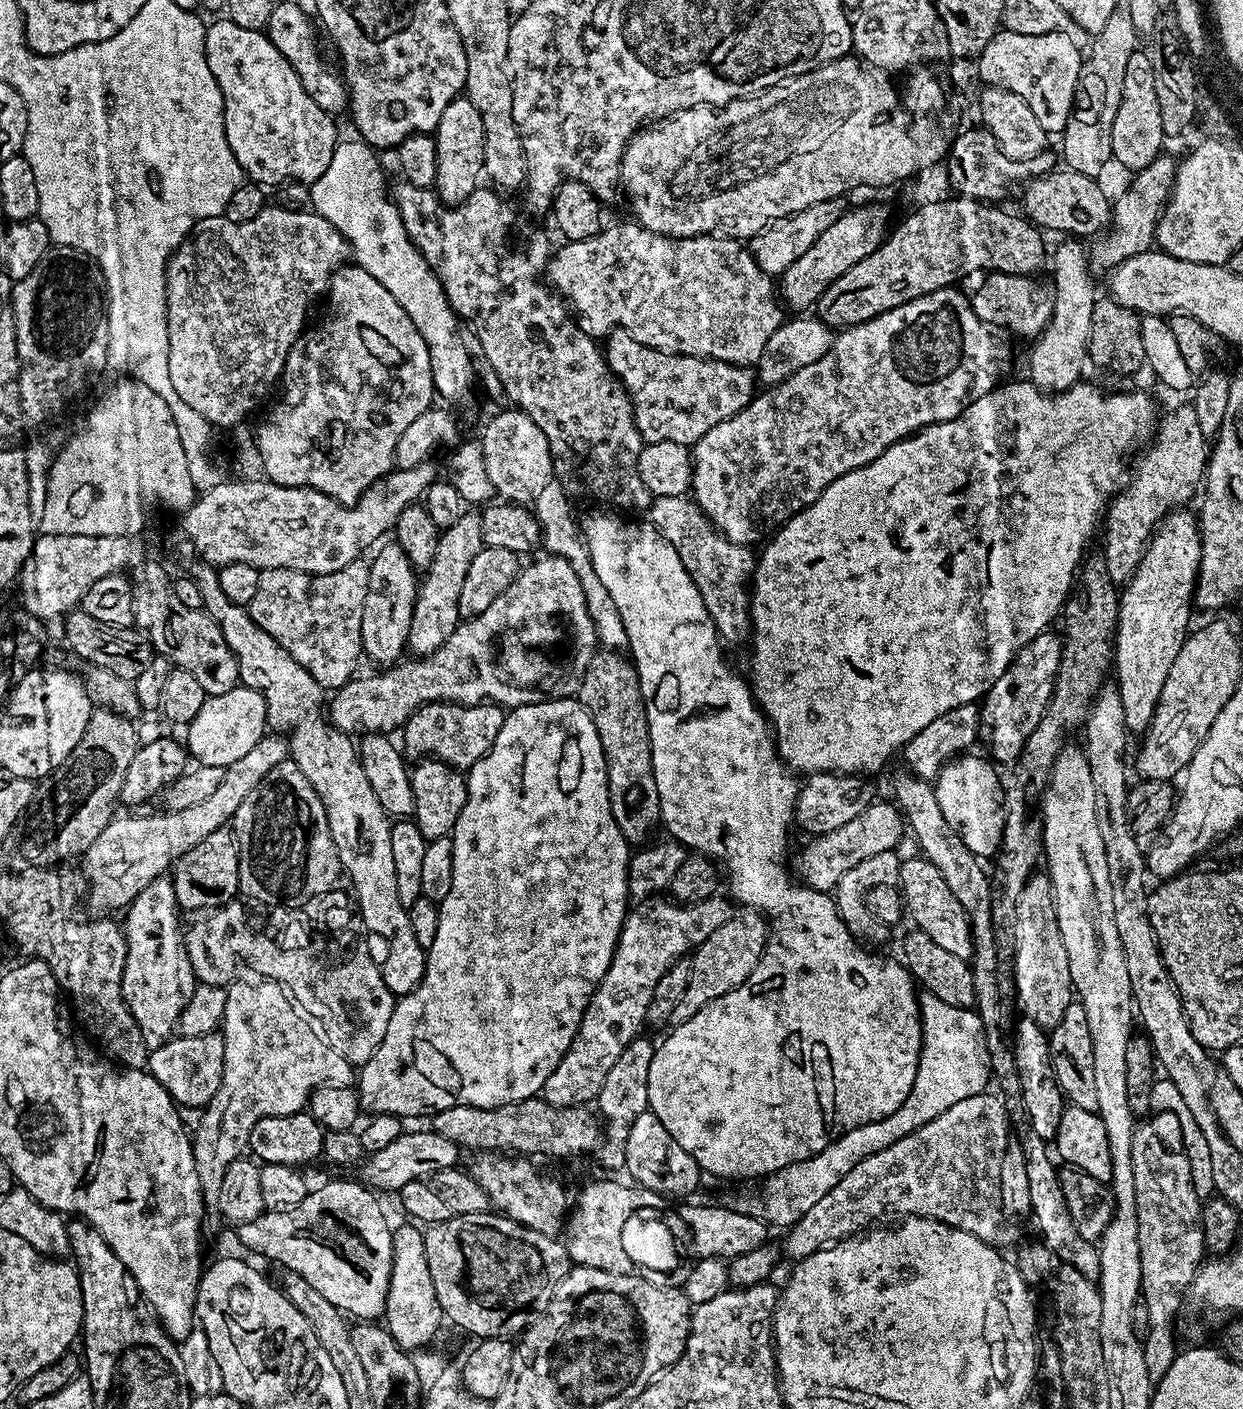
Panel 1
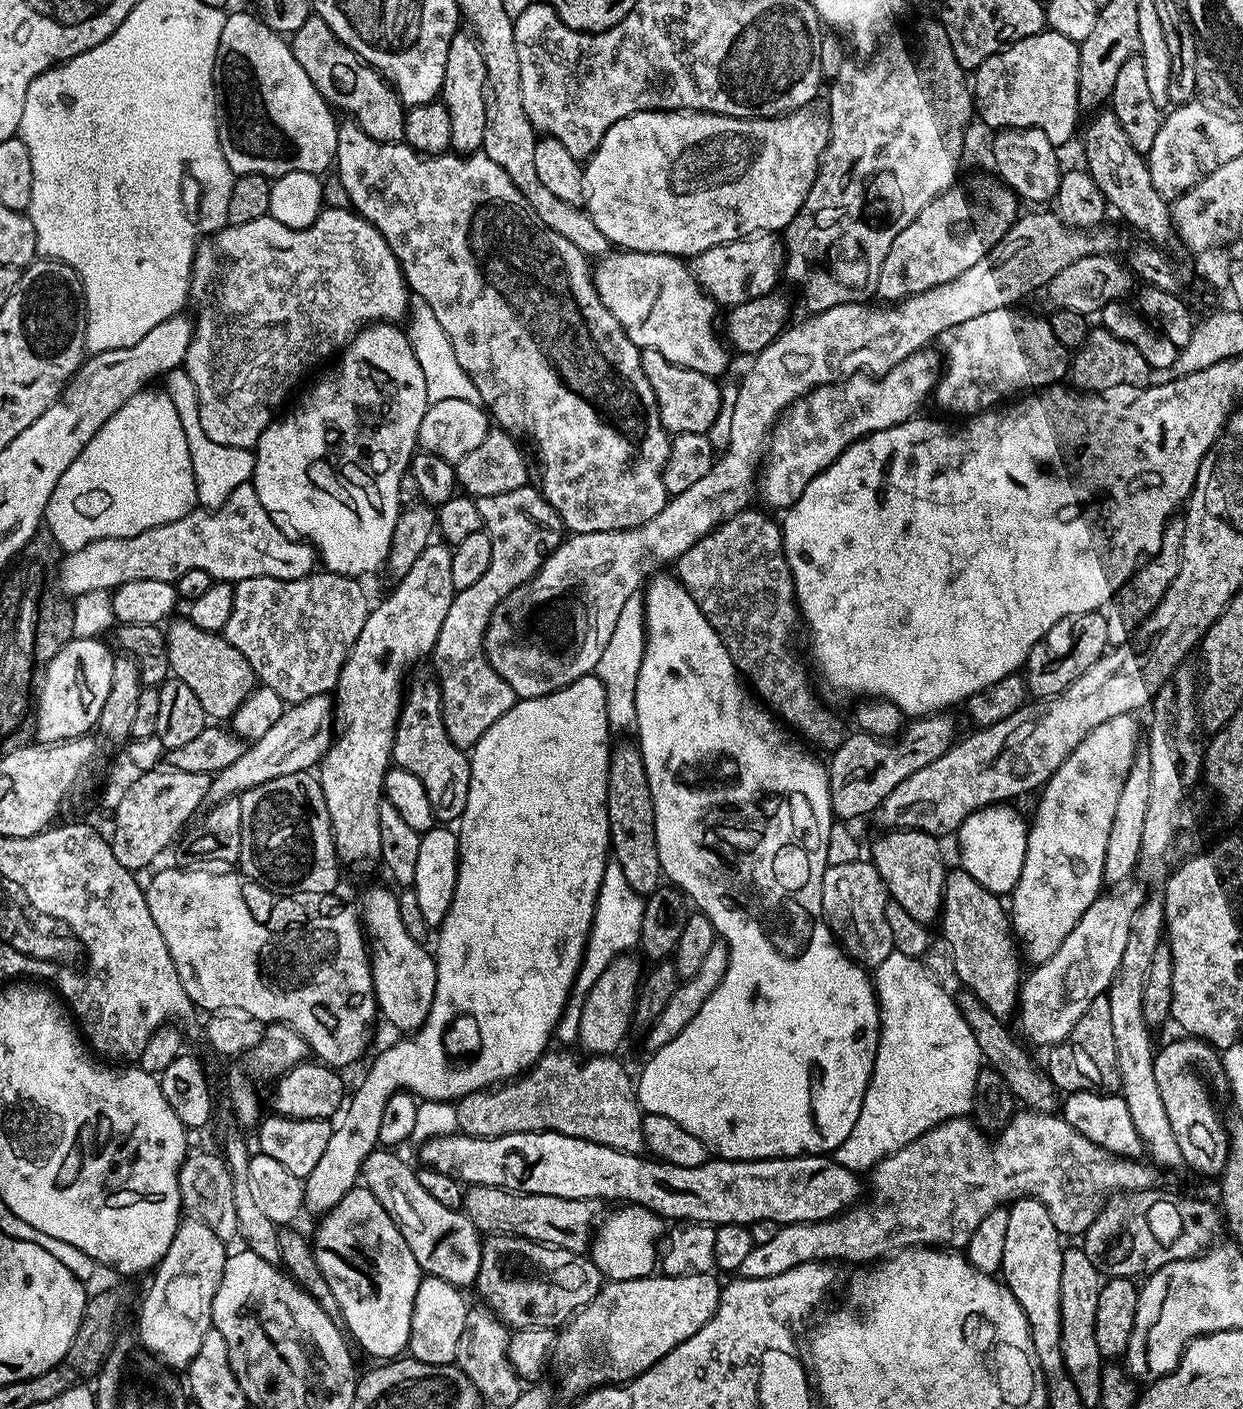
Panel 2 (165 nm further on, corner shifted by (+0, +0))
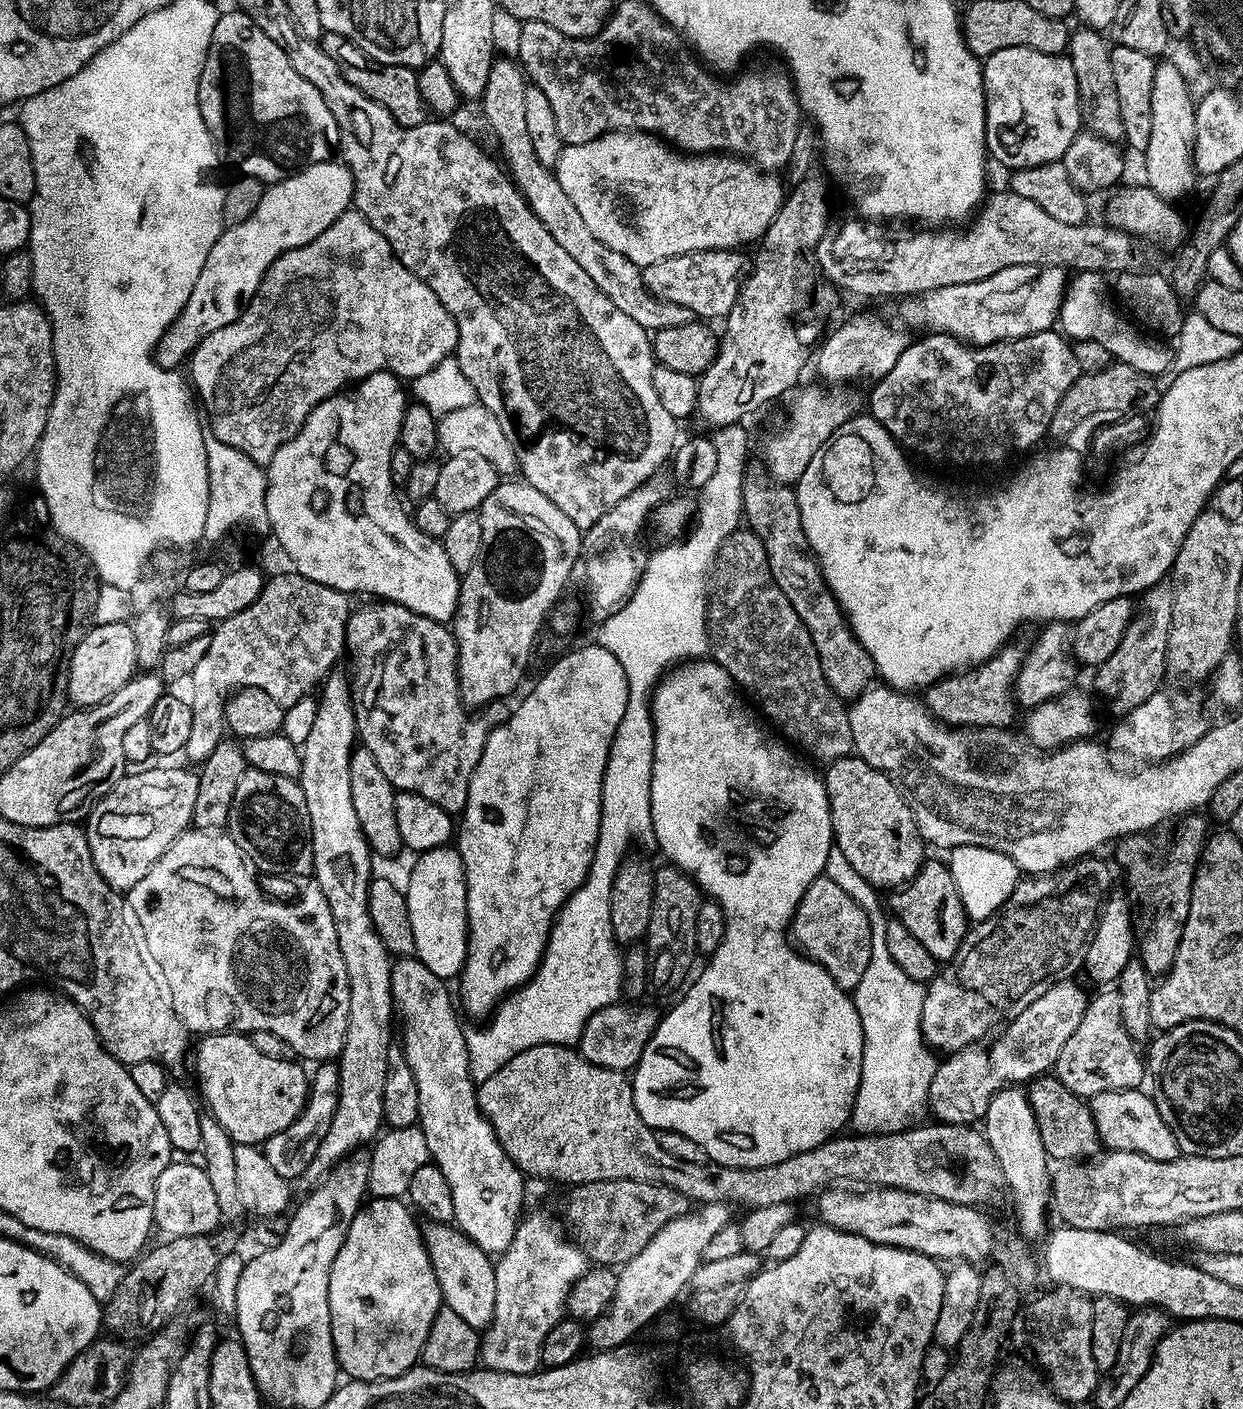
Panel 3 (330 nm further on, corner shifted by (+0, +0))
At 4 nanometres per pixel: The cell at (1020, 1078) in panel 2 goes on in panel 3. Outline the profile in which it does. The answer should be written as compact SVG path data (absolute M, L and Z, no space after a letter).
M1046 1074L1034 1080L1027 1089L1028 1101L1034 1111L1035 1122L1042 1137L1043 1148L1049 1159L1079 1162L1093 1159L1102 1148L1097 1134L1091 1105L1072 1091L1067 1090L1062 1082L1052 1074Z

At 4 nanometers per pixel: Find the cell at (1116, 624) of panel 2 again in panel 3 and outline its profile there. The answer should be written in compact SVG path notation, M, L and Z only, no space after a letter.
M1161 582L1139 593L1134 604L1132 621L1128 623L1118 650L1106 658L1095 669L1095 695L1108 703L1116 718L1123 718L1156 692L1161 691L1168 670L1168 643L1170 642L1170 622L1174 618L1174 594L1172 585Z

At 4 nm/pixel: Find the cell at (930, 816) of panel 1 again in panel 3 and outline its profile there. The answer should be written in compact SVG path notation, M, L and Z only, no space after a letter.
M749 467L746 476L743 519L766 546L774 582L778 590L786 594L790 606L794 606L798 618L802 618L802 626L806 626L814 642L814 650L818 650L818 662L830 690L841 701L854 701L873 687L878 673L870 654L848 625L848 618L840 609L840 603L834 598L816 555L812 553L806 530L802 530L802 514L798 510L796 493L789 485L777 484L769 478L763 467Z

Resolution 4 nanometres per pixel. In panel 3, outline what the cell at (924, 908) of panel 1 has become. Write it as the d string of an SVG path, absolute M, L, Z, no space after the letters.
M855 755L827 765L822 782L830 802L830 836L866 882L877 890L895 890L912 881L926 861L926 841L902 794L874 766Z

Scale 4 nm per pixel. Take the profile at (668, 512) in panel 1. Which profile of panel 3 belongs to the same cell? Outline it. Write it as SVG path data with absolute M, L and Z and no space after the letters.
M751 530L732 532L716 555L714 587L708 600L708 643L711 659L723 666L736 687L747 693L750 700L752 695L751 703L756 703L755 707L776 723L775 731L785 741L793 740L814 759L823 762L843 760L845 756L853 755L848 708L830 690L818 662L818 650L814 650L814 642L806 626L802 626L802 618L798 618L786 594L778 590L770 572L766 546Z

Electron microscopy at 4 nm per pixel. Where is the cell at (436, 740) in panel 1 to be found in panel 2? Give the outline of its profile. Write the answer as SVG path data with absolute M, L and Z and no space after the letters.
M525 486L518 490L510 490L506 494L494 494L482 496L476 500L481 525L486 529L492 540L492 566L466 590L456 592L450 610L446 610L446 622L442 622L442 630L438 630L438 642L432 648L430 663L436 667L435 679L440 685L440 701L444 707L444 725L446 734L465 750L471 750L510 710L516 705L517 696L514 690L510 690L510 682L506 682L494 670L494 666L488 664L488 657L484 650L484 637L488 634L488 623L492 617L492 611L514 591L522 587L526 582L535 578L540 567L543 566L545 557L558 543L558 538L565 535L566 529L560 521L560 516L550 506L550 502L544 499L543 492L536 486Z

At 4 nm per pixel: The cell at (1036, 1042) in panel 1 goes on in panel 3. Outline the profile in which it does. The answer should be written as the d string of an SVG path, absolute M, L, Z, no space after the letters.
M929 859L912 881L895 889L886 904L906 930L921 942L930 955L938 962L951 961L970 927L970 922L962 906L962 900L954 884L953 876L945 861Z

